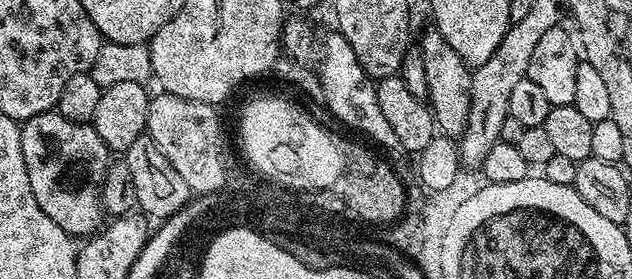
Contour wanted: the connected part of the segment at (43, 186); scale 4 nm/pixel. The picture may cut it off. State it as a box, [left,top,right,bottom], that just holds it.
[21,110,109,238]

